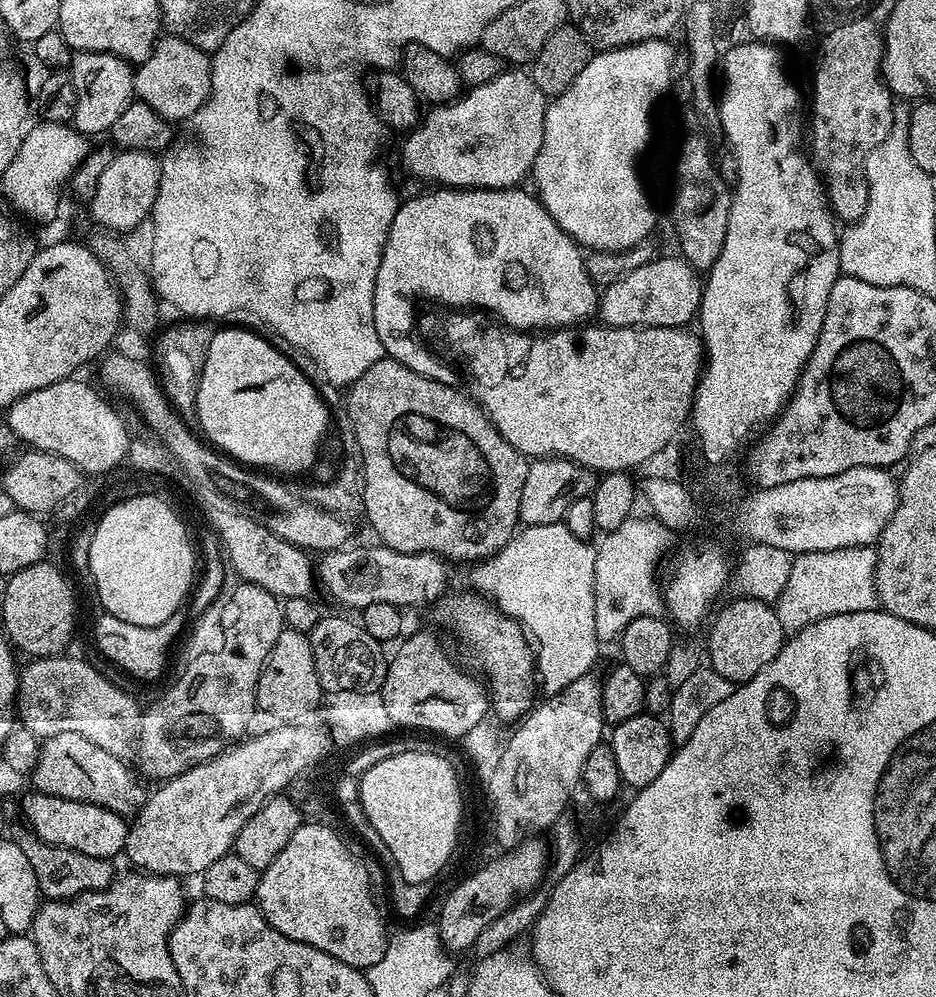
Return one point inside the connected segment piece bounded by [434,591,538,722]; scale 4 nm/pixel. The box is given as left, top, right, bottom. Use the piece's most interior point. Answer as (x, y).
(498, 646)

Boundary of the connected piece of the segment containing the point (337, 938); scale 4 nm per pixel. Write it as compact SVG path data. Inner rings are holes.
M301 823L300 828L294 830L294 838L282 846L282 854L278 854L278 858L259 873L260 885L256 887L255 899L272 927L291 940L314 946L338 958L338 962L346 962L346 966L366 970L386 954L388 936L384 932L384 920L376 909L372 888L368 885L368 872L340 836L339 831L326 825Z

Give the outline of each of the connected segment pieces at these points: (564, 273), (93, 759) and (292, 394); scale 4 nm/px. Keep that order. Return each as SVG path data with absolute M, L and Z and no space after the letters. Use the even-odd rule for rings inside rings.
M437 187L435 190L428 190L425 196L416 196L397 207L394 214L394 222L390 226L390 234L386 238L386 246L382 250L382 262L378 266L378 278L374 286L374 330L378 330L378 338L384 347L385 357L389 360L402 362L410 370L422 374L431 380L437 380L443 384L455 385L457 369L451 363L445 362L441 357L435 355L431 348L425 346L414 335L414 316L412 320L412 303L416 296L420 300L437 300L440 304L448 304L452 310L483 310L496 317L501 324L517 330L555 330L558 328L571 328L585 323L587 316L597 315L598 286L586 274L584 265L585 253L579 244L554 222L554 218L540 203L539 199L531 191L523 192L523 187L515 188L446 188Z
M58 734L41 743L40 757L30 773L31 787L47 796L109 808L128 818L139 812L145 802L146 791L145 781L124 764L127 763L121 757L102 750L102 746L94 746L94 742L90 742L90 738L82 738L82 734Z
M220 328L214 332L198 385L195 419L200 420L199 431L221 453L241 465L273 473L307 473L316 461L325 433L329 431L330 408L328 404L324 405L323 398L316 393L307 374L290 357L283 356L271 344L271 339L268 340L244 328Z

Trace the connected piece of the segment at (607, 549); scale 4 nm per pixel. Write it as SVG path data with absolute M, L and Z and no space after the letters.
M629 518L622 522L613 532L603 537L601 544L595 545L596 561L594 562L594 630L601 642L615 641L620 633L634 622L634 618L643 616L660 616L662 612L662 584L656 581L656 571L660 568L660 559L668 552L672 544L673 533L655 518L636 520Z

